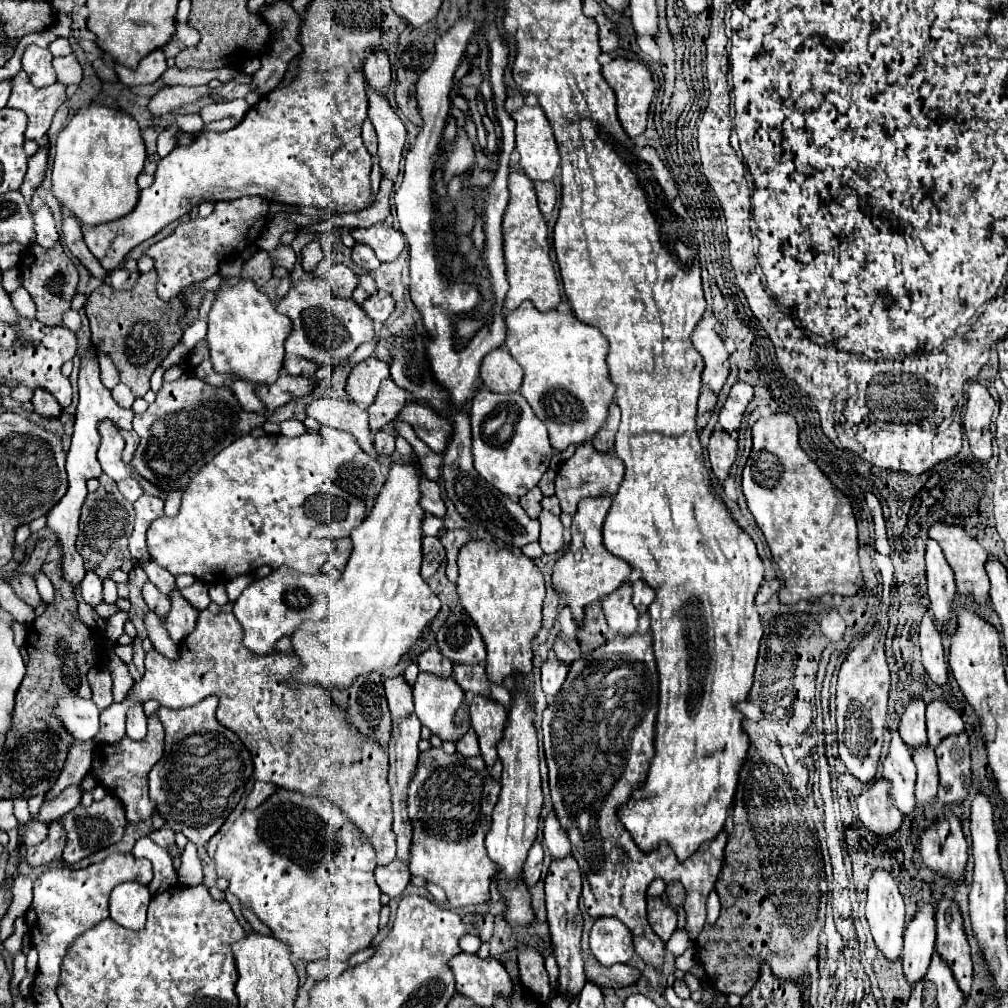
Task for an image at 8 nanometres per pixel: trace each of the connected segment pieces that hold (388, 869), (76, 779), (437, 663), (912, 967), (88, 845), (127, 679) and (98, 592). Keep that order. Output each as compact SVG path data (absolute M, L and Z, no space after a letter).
M395 858L393 862L385 864L385 866L377 866L375 868L375 880L381 888L381 892L389 894L391 898L401 896L409 884L411 872L407 868L407 864L399 862L399 858Z
M79 742L73 744L67 764L61 772L61 778L55 782L55 786L45 794L45 800L55 798L59 792L63 792L69 784L79 784L89 772L91 772L91 762L93 762L93 750L95 742Z
M429 646L425 652L419 654L417 666L423 672L433 672L439 676L451 676L453 662L449 658L443 658L443 654L439 654L439 650L435 650L435 646Z
M919 904L913 920L905 930L903 946L903 972L909 982L917 982L925 976L935 948L935 904Z
M107 794L101 802L95 802L95 808L89 808L89 810L85 810L85 808L71 810L69 814L61 816L57 822L67 832L67 844L65 844L65 850L63 850L63 856L61 856L67 866L71 866L71 864L75 864L75 862L79 862L79 860L95 854L99 850L105 850L105 848L117 844L121 840L125 824L127 824L123 806L121 806L121 802L113 794Z
M113 647L109 648L108 669L113 679L114 702L122 702L135 681L129 673L128 666L114 653Z
M87 572L83 582L83 600L89 604L89 606L97 606L103 602L103 588L101 588L101 578L95 574L95 572Z

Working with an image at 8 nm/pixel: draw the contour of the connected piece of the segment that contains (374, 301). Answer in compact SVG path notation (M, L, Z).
M373 294L371 298L367 298L367 300L361 304L363 312L365 312L373 322L385 322L385 320L391 316L393 306L395 306L395 302L393 302L391 296L379 296L379 294Z

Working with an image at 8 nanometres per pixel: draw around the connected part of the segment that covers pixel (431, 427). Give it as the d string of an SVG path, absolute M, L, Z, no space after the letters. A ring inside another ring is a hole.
M405 402L403 410L397 416L403 422L409 422L415 434L437 454L441 454L451 438L451 422L439 416L433 408L419 402Z

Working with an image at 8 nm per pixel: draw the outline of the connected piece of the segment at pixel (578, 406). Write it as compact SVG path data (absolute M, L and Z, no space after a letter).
M523 302L517 310L507 314L505 322L507 322L505 346L507 350L511 350L511 356L525 370L521 394L531 404L537 418L545 422L551 446L563 452L567 446L589 444L595 438L595 434L607 424L609 406L615 402L615 382L611 382L605 362L609 350L607 338L603 338L603 334L599 334L597 328L579 322L573 314L559 314L557 310L543 314L531 302Z

